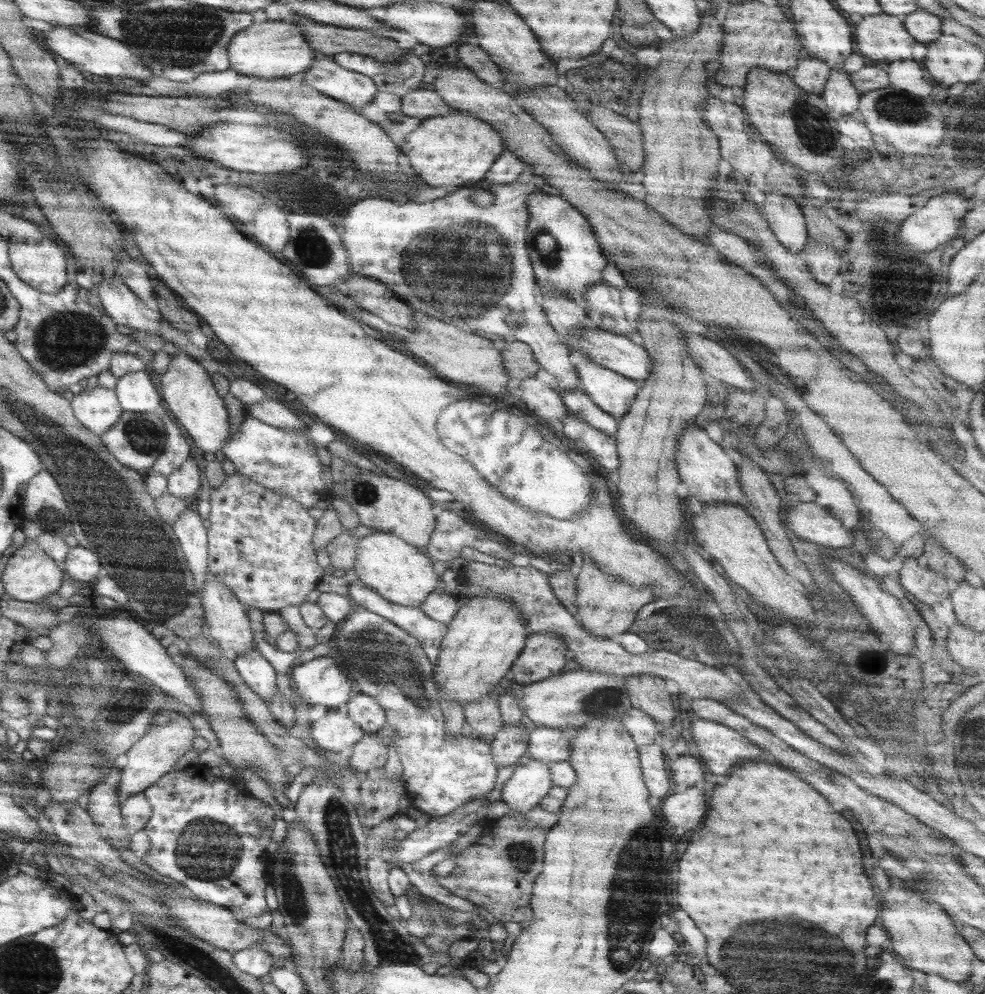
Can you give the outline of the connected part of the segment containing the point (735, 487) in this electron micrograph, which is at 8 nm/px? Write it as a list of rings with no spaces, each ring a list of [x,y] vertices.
[[[693,423],[684,428],[676,447],[676,471],[680,481],[688,486],[688,492],[702,504],[736,503],[745,506],[745,497],[737,477],[738,466],[724,453],[723,448],[711,440],[707,432]]]

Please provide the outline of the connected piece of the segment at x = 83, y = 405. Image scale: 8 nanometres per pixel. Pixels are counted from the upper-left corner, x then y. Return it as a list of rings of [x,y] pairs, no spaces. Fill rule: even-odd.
[[[84,385],[84,390],[72,398],[71,408],[76,420],[98,437],[112,428],[123,413],[115,390],[100,385],[91,389]]]

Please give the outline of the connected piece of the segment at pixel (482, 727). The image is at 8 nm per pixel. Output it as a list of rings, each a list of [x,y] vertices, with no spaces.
[[[496,694],[487,695],[463,707],[465,719],[472,727],[473,734],[482,740],[491,739],[504,725],[497,698]]]

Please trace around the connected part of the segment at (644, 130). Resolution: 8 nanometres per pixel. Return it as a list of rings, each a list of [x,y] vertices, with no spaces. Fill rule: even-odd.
[[[710,3],[701,11],[700,26],[692,36],[673,34],[671,39],[659,42],[657,49],[662,59],[652,68],[658,83],[646,87],[639,100],[639,127],[644,142],[643,201],[666,222],[703,243],[707,243],[708,231],[713,228],[708,205],[721,160],[719,138],[701,115],[701,106],[711,96],[705,66],[709,60],[718,59],[725,34],[722,24],[716,22],[716,11]]]

